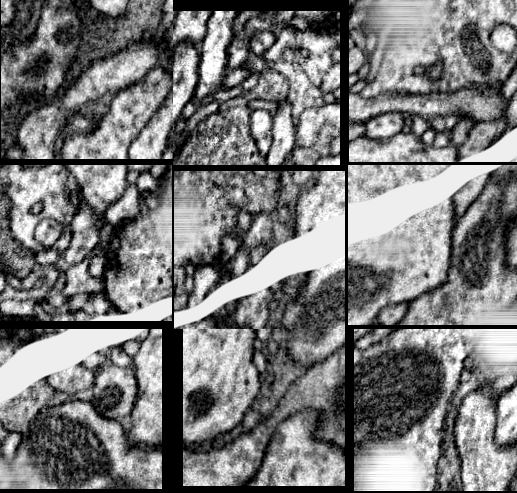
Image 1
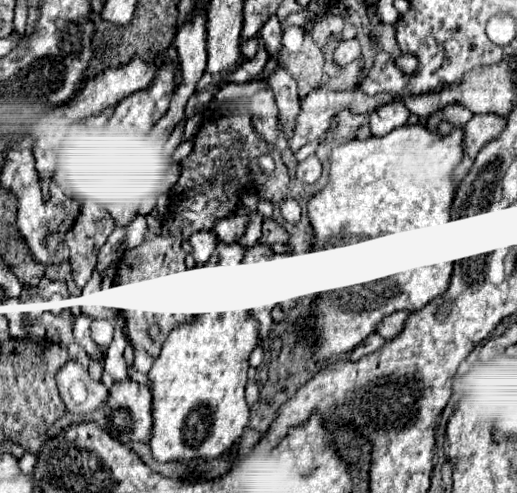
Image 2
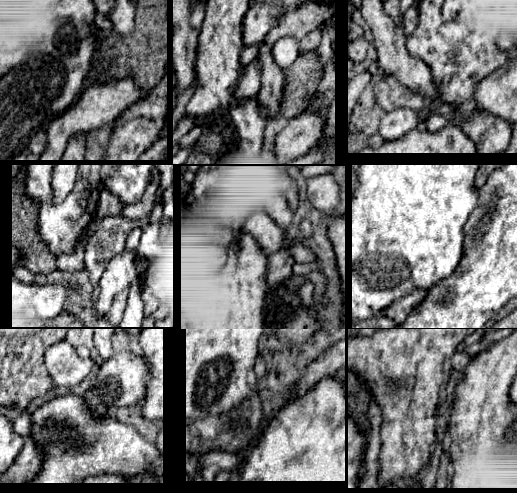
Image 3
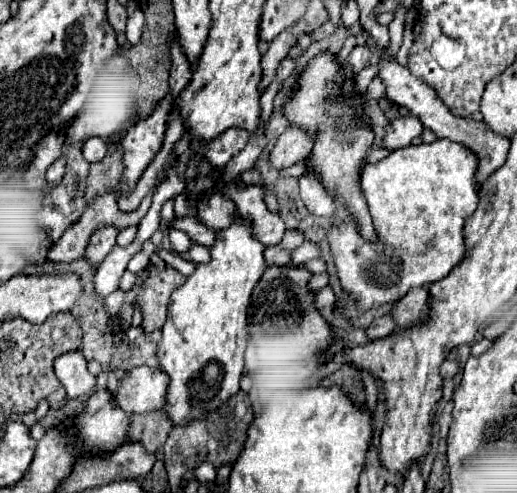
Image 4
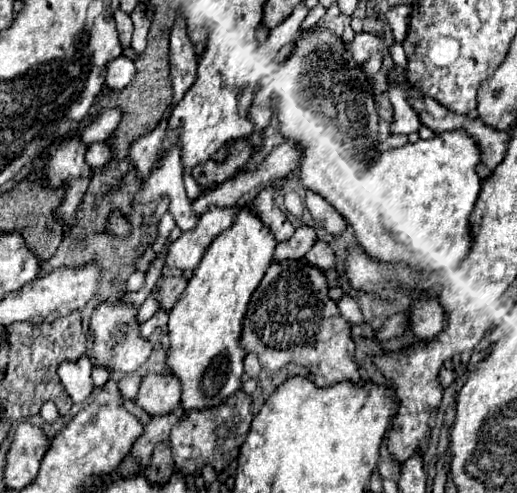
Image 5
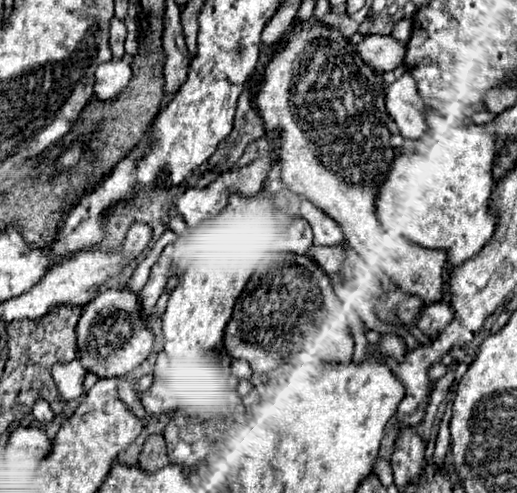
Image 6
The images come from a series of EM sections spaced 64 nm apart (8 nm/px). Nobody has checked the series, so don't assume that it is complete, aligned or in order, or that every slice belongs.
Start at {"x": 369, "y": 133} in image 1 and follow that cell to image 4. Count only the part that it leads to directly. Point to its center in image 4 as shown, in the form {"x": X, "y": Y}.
{"x": 400, "y": 134}

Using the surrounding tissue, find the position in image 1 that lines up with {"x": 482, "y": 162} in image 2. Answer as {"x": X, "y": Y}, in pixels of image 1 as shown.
{"x": 492, "y": 185}

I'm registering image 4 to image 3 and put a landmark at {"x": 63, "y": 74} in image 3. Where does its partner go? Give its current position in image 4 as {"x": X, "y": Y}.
{"x": 69, "y": 79}

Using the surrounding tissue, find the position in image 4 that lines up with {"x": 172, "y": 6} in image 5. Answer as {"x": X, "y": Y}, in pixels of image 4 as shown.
{"x": 166, "y": 4}

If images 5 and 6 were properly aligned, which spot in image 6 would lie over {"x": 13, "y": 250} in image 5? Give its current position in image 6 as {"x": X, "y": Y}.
{"x": 6, "y": 250}

